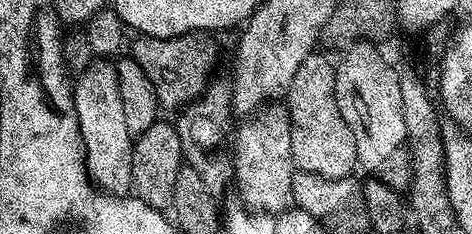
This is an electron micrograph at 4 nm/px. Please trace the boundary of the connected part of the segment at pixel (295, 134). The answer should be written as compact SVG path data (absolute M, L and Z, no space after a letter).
M321 53L304 57L304 62L301 63L300 69L296 69L296 77L292 77L292 85L284 96L290 114L290 152L295 168L329 179L351 177L358 167L352 129L348 129L348 121L344 121L340 113L340 105L336 105L335 70L335 64L329 63Z

